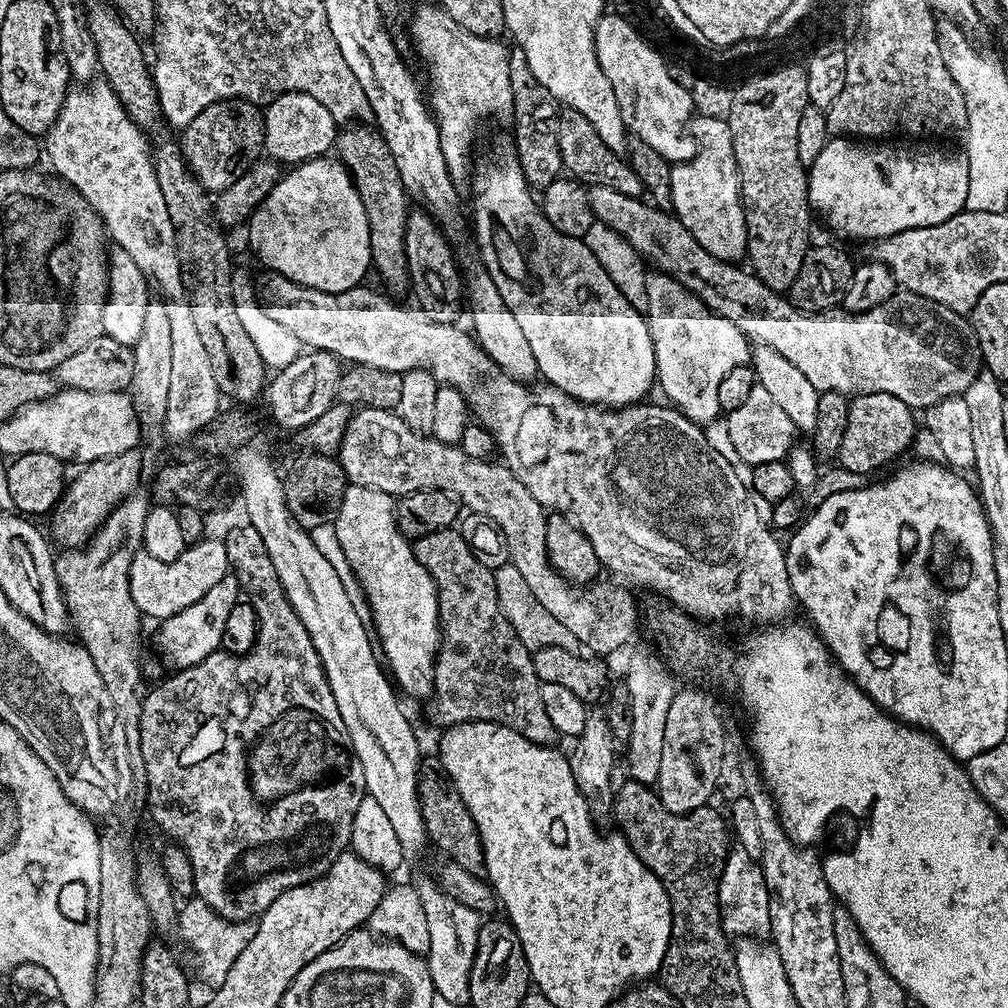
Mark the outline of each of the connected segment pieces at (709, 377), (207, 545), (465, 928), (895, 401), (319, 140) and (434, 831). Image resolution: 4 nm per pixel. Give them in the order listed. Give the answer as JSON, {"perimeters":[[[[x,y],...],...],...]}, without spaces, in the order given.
{"perimeters":[[[[649,271],[645,284],[648,299],[646,319],[654,342],[658,388],[668,395],[667,403],[676,406],[680,400],[680,384],[686,383],[688,376],[700,376],[700,412],[692,413],[688,404],[679,405],[678,410],[696,424],[708,426],[715,416],[721,415],[718,385],[722,378],[739,364],[749,363],[750,340],[742,329],[734,326],[734,322],[706,307],[700,297],[692,295],[668,273]]],[[[199,539],[195,544],[185,547],[184,553],[174,562],[162,562],[159,558],[150,558],[150,554],[141,550],[130,564],[129,586],[134,605],[145,617],[153,616],[161,622],[194,605],[210,586],[215,586],[224,575],[230,572],[226,558],[226,546],[223,539]]],[[[435,879],[419,881],[422,910],[426,913],[426,926],[430,930],[430,946],[426,953],[430,978],[435,994],[461,1006],[469,1003],[470,970],[478,946],[478,930],[482,923],[481,913],[475,912],[445,892]]],[[[875,392],[874,394],[856,394],[851,397],[850,403],[848,405],[849,418],[846,419],[846,430],[845,433],[842,434],[841,446],[838,453],[838,464],[839,467],[845,468],[846,470],[853,471],[854,474],[862,474],[867,477],[871,474],[875,468],[880,468],[883,464],[888,464],[891,462],[895,456],[900,456],[904,451],[907,450],[908,447],[912,444],[912,439],[916,436],[916,424],[918,428],[918,420],[914,417],[913,409],[908,407],[906,402],[902,402],[902,398],[894,398],[894,394],[882,394],[881,392]]],[[[287,92],[273,100],[263,109],[264,113],[264,152],[273,161],[280,160],[306,161],[323,157],[324,152],[334,144],[334,121],[330,110],[310,98],[310,94]]],[[[432,764],[423,765],[420,778],[416,781],[427,839],[431,846],[433,844],[438,851],[445,852],[451,863],[462,866],[462,870],[466,870],[471,876],[483,877],[484,851],[478,828],[474,826],[474,820],[470,818],[470,812],[466,810],[458,790],[452,785],[452,779],[444,773],[443,768]]]]}

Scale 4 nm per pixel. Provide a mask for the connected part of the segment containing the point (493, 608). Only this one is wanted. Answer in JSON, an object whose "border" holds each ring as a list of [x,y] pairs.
{"border":[[[455,527],[438,529],[420,536],[414,540],[414,547],[418,562],[422,562],[430,578],[434,578],[440,607],[440,650],[436,653],[436,669],[432,675],[430,697],[433,718],[440,726],[451,726],[471,720],[489,720],[514,729],[535,744],[555,745],[558,733],[546,714],[546,706],[542,706],[540,685],[566,686],[566,690],[578,694],[580,700],[596,702],[592,700],[598,699],[602,694],[604,696],[610,684],[608,672],[604,669],[605,661],[589,658],[580,652],[570,653],[560,646],[546,646],[533,652],[529,651],[519,641],[510,622],[506,620],[506,615],[502,614],[499,608],[493,569],[482,566],[482,562],[474,558],[474,550],[470,550],[466,538]]]}

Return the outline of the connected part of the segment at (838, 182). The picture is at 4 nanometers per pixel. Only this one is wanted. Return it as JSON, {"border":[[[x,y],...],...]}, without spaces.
{"border":[[[839,134],[833,135],[822,150],[822,154],[818,154],[818,158],[814,158],[814,162],[807,169],[808,174],[808,202],[812,205],[812,211],[817,217],[820,216],[833,228],[836,232],[841,232],[844,236],[853,236],[856,240],[869,240],[875,242],[877,240],[885,240],[888,236],[898,234],[902,230],[914,230],[915,228],[925,228],[926,226],[938,226],[942,222],[946,222],[950,218],[954,218],[954,214],[965,211],[964,203],[966,202],[966,194],[970,190],[970,166],[968,158],[963,151],[952,148],[935,148],[932,142],[865,142],[860,138],[849,138]]]}

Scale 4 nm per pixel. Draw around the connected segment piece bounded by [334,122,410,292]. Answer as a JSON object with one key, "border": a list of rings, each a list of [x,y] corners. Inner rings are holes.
{"border":[[[354,122],[339,131],[335,141],[339,159],[352,176],[355,189],[362,198],[366,210],[367,224],[370,226],[371,267],[376,268],[384,284],[400,292],[409,287],[410,277],[406,262],[406,222],[410,211],[410,197],[394,156],[379,131],[364,122]],[[341,132],[341,134],[340,134]]]}

